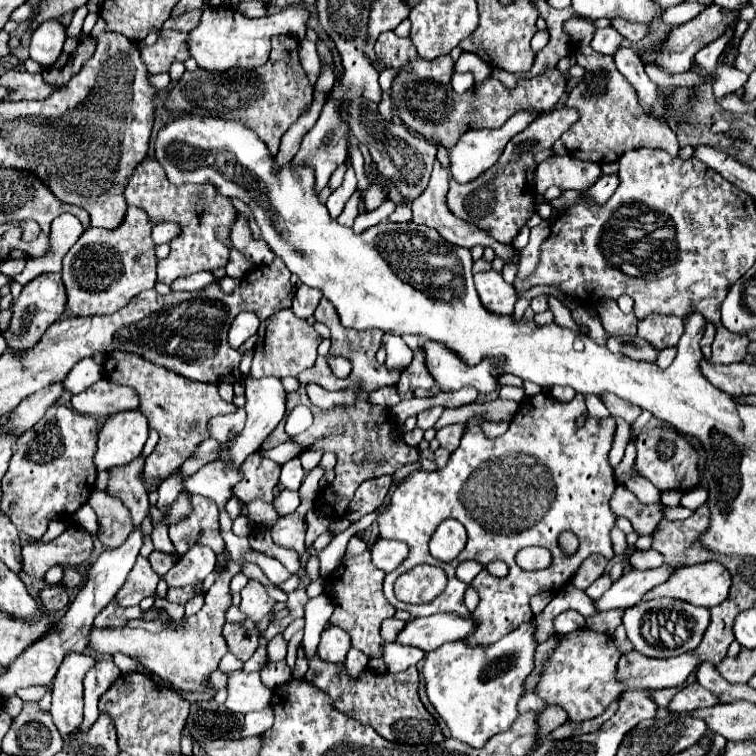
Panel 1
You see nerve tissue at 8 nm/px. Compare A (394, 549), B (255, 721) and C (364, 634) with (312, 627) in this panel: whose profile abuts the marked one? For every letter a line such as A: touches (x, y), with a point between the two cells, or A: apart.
A: apart
B: apart
C: touches (334, 607)

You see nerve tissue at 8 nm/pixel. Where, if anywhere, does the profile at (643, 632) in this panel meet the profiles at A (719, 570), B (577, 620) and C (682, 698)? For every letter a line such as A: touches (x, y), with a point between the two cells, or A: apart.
A: touches (678, 598)
B: apart
C: apart

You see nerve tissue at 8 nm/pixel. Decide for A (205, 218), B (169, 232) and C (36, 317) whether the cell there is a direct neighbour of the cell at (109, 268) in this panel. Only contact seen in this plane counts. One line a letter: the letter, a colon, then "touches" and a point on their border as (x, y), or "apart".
A: touches (144, 211)
B: touches (151, 237)
C: touches (64, 290)

